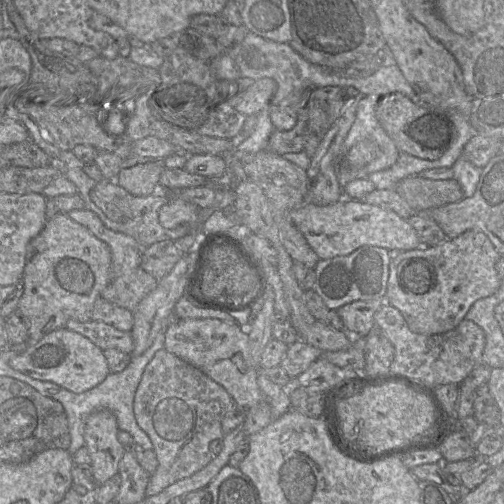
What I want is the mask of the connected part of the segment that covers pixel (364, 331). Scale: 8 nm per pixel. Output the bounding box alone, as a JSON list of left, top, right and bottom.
[337,299,385,338]

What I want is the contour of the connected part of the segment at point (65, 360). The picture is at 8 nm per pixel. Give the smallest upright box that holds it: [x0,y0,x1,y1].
[9,328,110,393]

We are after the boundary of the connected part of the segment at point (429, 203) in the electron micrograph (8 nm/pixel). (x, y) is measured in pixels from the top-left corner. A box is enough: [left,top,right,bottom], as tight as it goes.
[393,175,464,214]

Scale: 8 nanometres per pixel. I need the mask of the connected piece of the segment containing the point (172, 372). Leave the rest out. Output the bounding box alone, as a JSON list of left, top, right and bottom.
[134,350,235,497]

